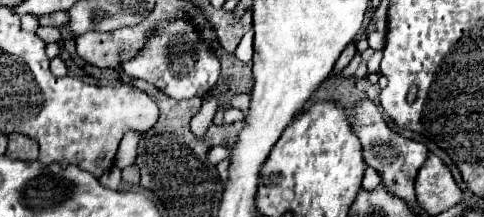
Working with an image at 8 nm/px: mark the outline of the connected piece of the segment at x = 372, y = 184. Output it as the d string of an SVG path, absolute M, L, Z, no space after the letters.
M368 166L366 172L364 172L364 182L362 182L362 186L364 186L366 190L372 190L372 188L376 188L378 184L380 184L380 174L378 174L372 166Z

